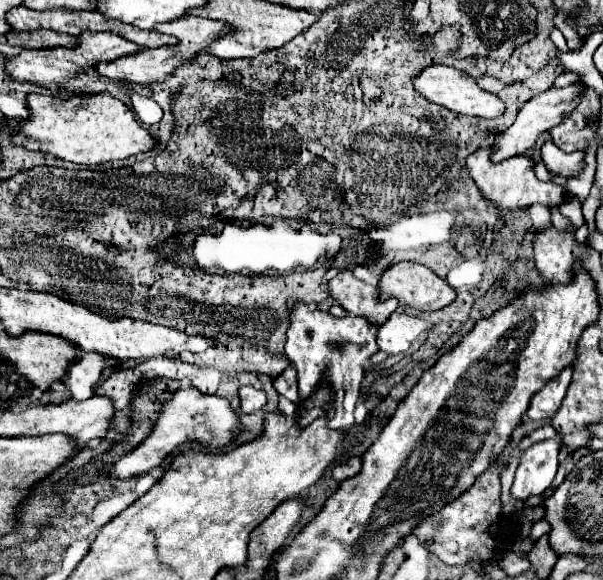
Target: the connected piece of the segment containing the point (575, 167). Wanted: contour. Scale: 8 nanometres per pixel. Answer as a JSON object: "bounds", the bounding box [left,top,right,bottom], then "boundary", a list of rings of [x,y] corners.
{"bounds":[543,141,585,179],"boundary":[[[545,141],[543,145],[543,163],[547,165],[551,177],[555,179],[569,179],[569,177],[579,177],[585,167],[585,153],[575,151],[575,153],[563,153],[553,141]]]}

